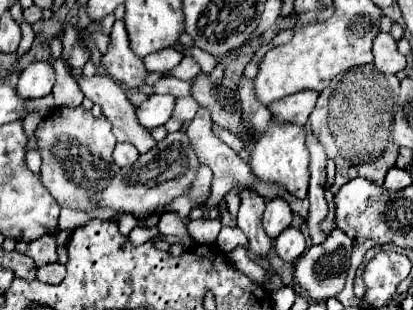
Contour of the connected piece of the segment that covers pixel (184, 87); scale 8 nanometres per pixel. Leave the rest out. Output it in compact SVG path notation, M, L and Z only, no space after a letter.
M164 77L154 85L156 93L170 93L174 97L184 97L192 93L192 81L178 81L174 77Z

